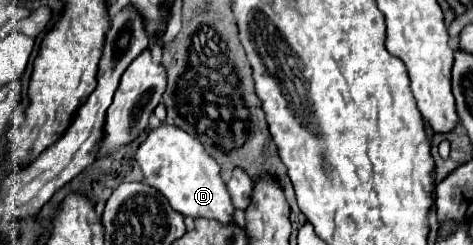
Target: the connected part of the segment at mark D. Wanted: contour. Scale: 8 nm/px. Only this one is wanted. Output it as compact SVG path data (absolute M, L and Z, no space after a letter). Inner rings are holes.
M162 123L148 131L146 139L138 145L136 161L144 173L144 181L158 189L172 205L172 209L190 217L206 217L228 223L234 215L234 207L226 185L220 177L218 163L188 135L176 125Z

